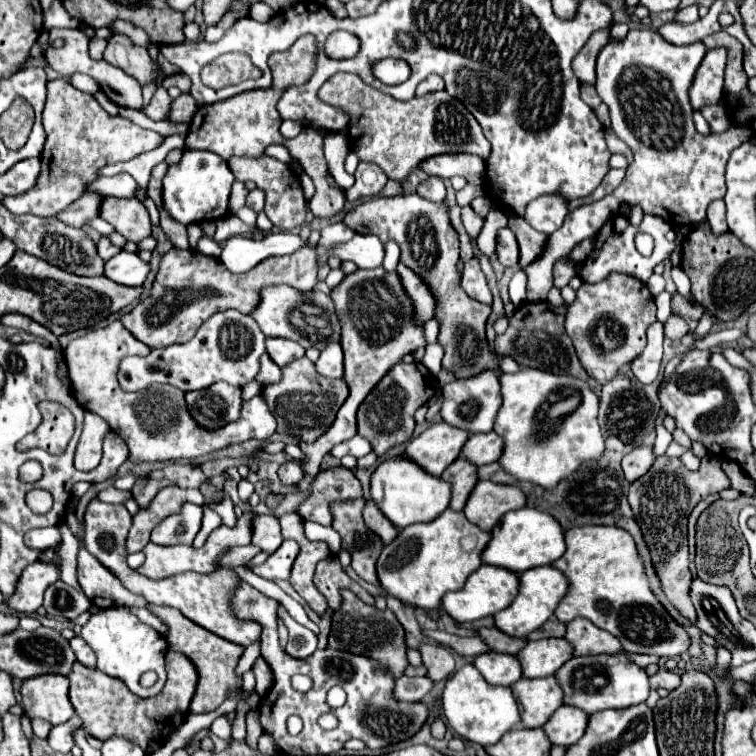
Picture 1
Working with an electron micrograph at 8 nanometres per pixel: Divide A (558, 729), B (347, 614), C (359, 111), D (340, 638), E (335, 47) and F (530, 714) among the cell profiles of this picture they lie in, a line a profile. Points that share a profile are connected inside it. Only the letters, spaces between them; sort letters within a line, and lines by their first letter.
A
B D
C
E
F

